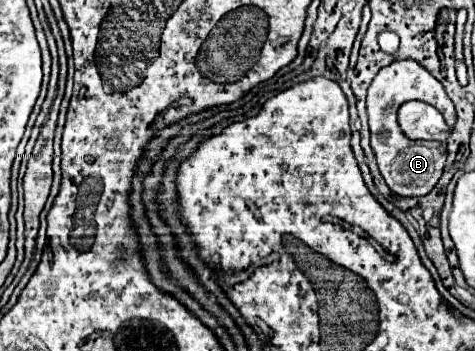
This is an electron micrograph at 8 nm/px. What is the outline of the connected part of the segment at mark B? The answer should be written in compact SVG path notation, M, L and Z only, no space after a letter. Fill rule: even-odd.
M395 61L383 67L373 79L367 93L367 111L369 111L369 127L371 127L371 149L375 151L379 173L383 175L389 189L401 197L421 197L427 195L443 175L447 145L439 141L411 141L403 135L397 123L399 105L409 99L421 99L435 109L439 109L449 127L455 125L455 107L447 97L443 85L417 61Z

